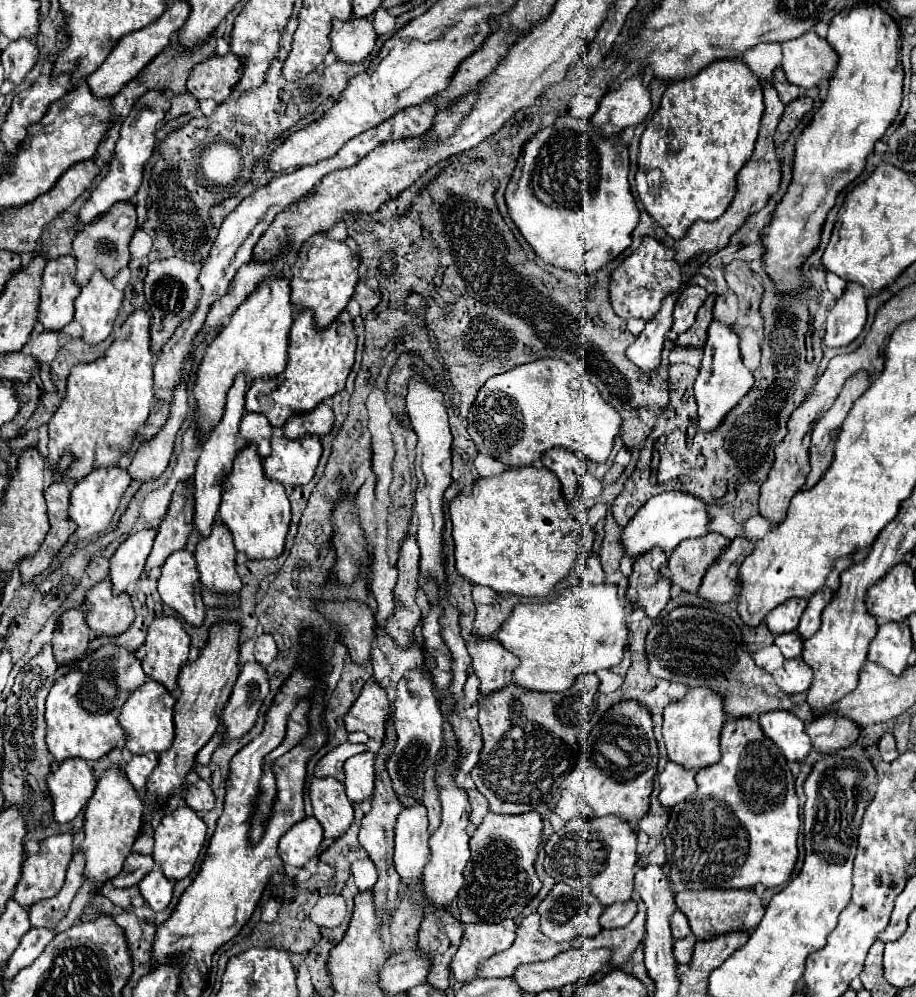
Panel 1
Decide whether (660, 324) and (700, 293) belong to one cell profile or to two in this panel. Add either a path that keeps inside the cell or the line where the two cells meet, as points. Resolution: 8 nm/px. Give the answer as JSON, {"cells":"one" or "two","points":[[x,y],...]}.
{"cells":"two","points":[[671,332],[673,326],[673,311],[675,301],[678,299],[678,296],[681,294],[681,291],[683,291],[684,287]]}

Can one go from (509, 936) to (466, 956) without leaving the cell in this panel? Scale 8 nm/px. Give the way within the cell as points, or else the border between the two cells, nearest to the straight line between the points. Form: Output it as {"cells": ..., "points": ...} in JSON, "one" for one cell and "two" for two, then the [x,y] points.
{"cells":"one","points":[[485,942]]}

